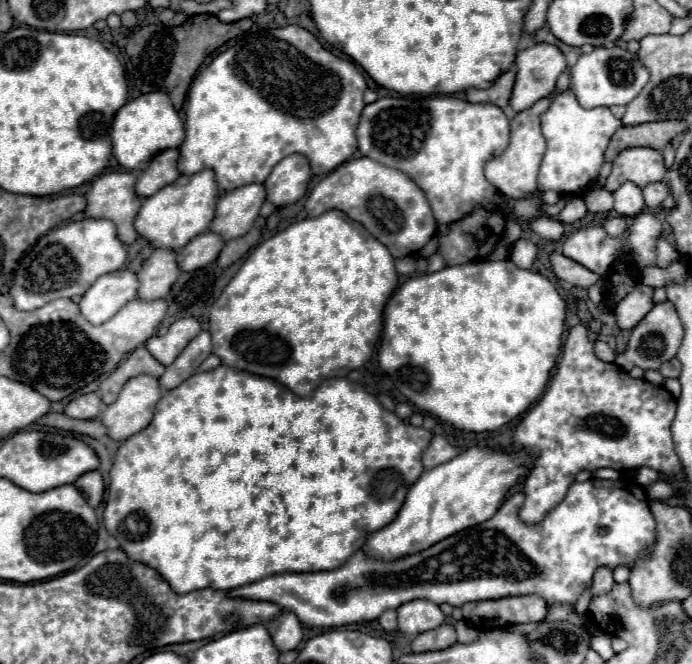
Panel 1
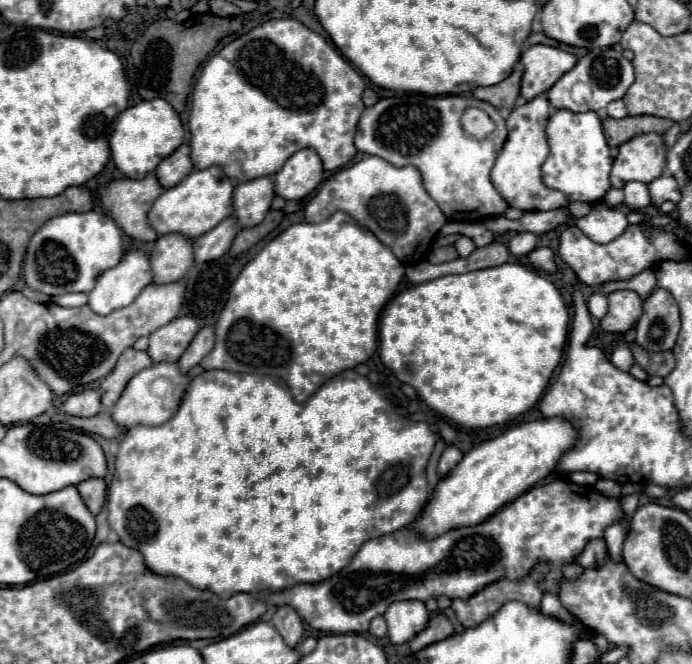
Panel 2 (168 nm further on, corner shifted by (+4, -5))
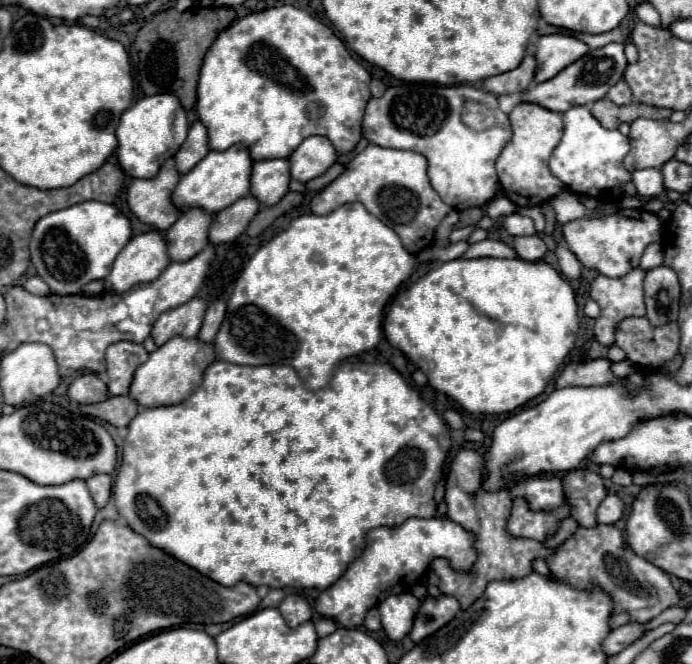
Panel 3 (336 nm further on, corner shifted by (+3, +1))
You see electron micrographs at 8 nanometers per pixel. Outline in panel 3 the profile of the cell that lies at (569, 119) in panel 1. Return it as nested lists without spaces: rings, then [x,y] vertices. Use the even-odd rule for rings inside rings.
[[[573,106],[563,114],[565,132],[559,146],[553,150],[549,158],[549,170],[575,194],[589,194],[593,198],[601,198],[617,204],[623,198],[621,184],[631,180],[631,172],[625,170],[623,158],[629,152],[629,138],[619,130],[603,128],[597,118],[589,112],[587,106]]]

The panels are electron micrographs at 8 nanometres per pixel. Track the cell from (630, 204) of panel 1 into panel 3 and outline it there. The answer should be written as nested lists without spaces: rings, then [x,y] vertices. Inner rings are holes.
[[[659,168],[635,170],[633,172],[633,184],[637,186],[637,192],[643,198],[655,198],[655,196],[659,196],[665,190],[663,174],[661,174]]]

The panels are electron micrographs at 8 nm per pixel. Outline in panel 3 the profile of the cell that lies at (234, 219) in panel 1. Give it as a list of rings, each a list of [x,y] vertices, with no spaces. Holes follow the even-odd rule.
[[[271,158],[253,164],[251,174],[251,194],[261,202],[261,206],[277,204],[289,192],[289,160]]]

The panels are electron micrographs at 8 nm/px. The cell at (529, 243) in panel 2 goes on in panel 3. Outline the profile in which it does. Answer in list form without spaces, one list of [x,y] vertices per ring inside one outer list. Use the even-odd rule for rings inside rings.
[[[509,214],[505,218],[505,230],[511,234],[511,236],[531,236],[535,234],[535,226],[533,226],[533,220],[527,218],[527,216],[521,216],[521,214]]]

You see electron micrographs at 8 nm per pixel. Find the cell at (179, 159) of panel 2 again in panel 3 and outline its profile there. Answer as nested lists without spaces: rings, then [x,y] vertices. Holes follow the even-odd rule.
[[[195,122],[189,128],[187,140],[183,142],[181,150],[175,154],[177,170],[179,174],[187,174],[199,160],[203,160],[209,154],[209,136],[207,128],[201,122]]]

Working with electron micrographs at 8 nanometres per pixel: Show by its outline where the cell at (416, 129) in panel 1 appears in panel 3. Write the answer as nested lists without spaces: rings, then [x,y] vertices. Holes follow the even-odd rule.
[[[401,84],[387,88],[381,98],[371,98],[363,118],[363,136],[383,148],[413,150],[427,158],[431,186],[441,194],[441,200],[457,210],[483,206],[495,196],[499,182],[495,160],[511,140],[509,118],[499,110],[497,96],[487,90],[477,90],[467,84],[439,86],[439,84]],[[467,100],[481,102],[495,112],[495,126],[477,132],[463,124],[461,110]]]

